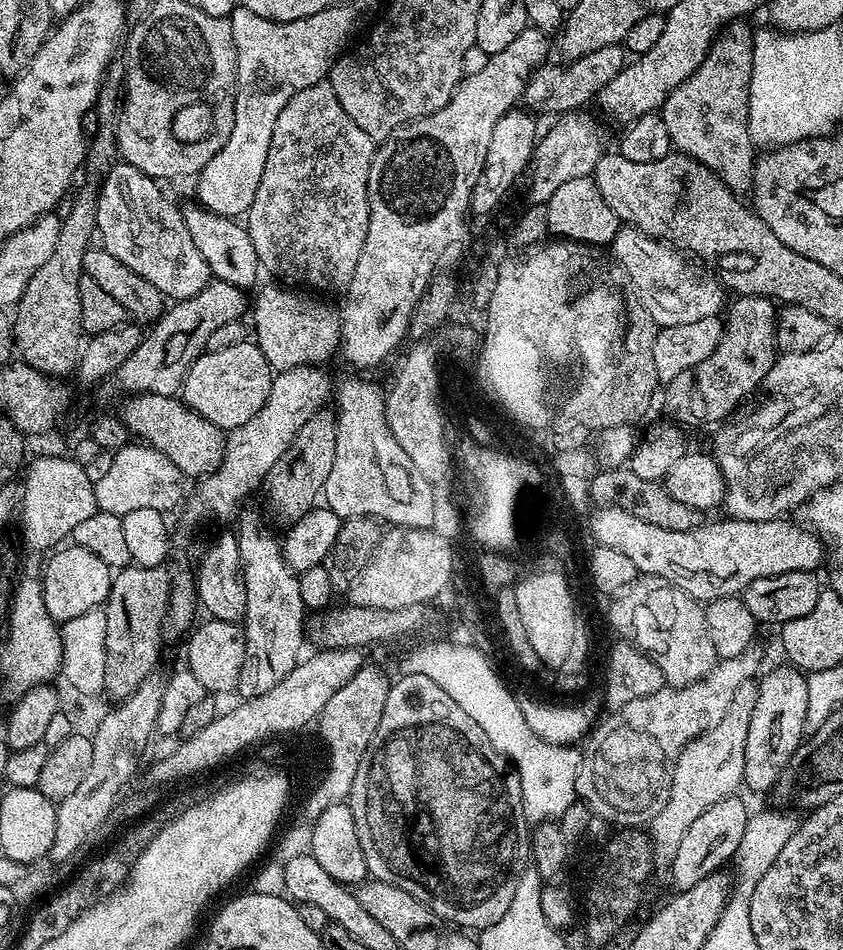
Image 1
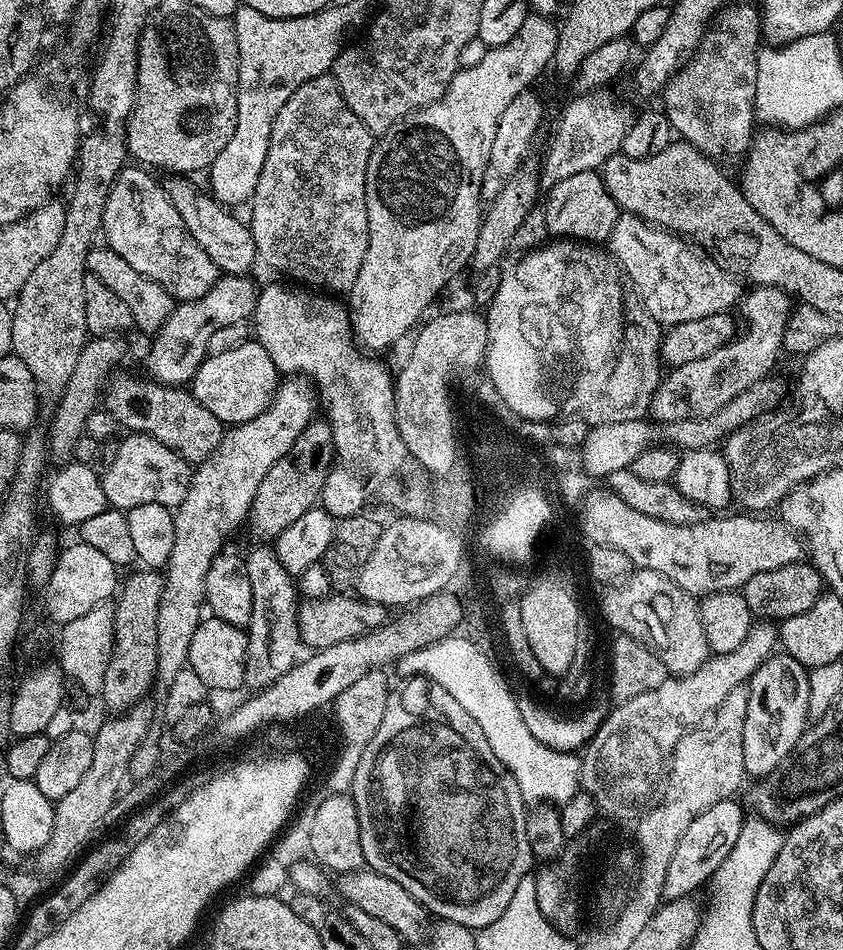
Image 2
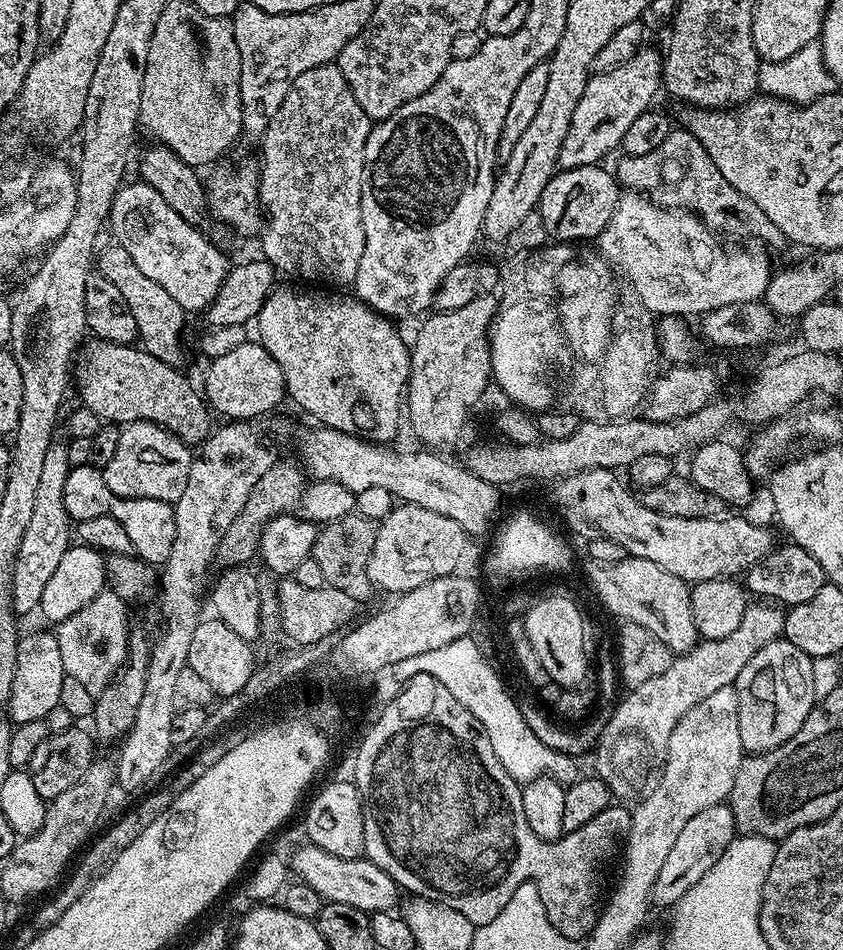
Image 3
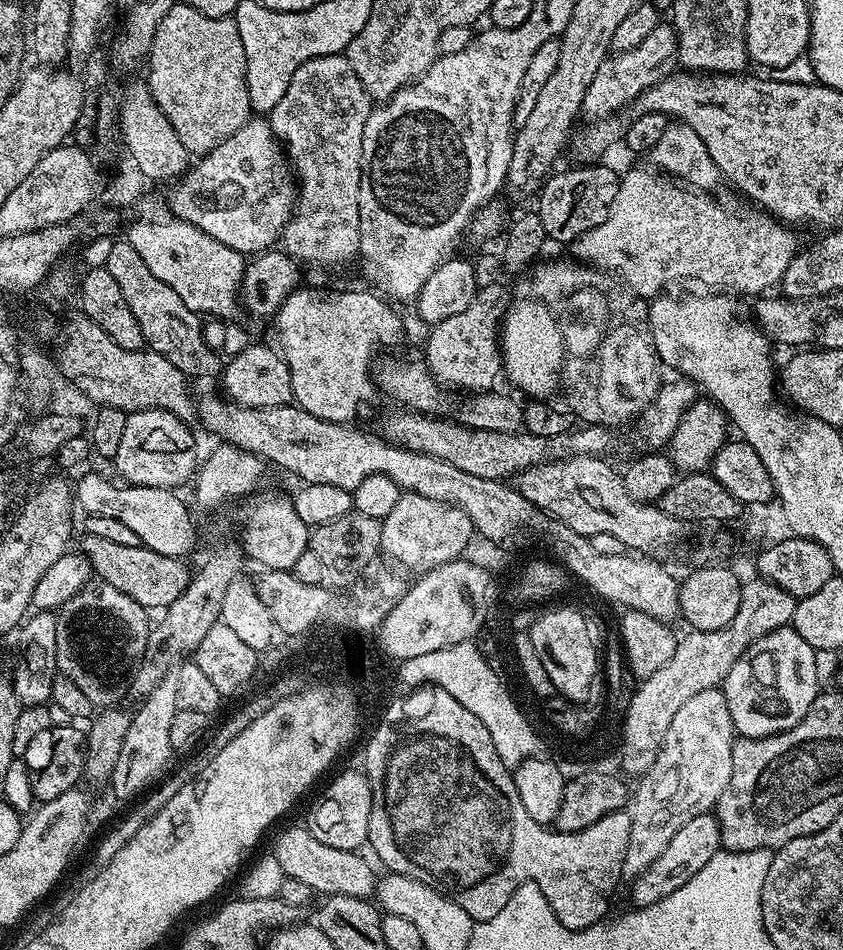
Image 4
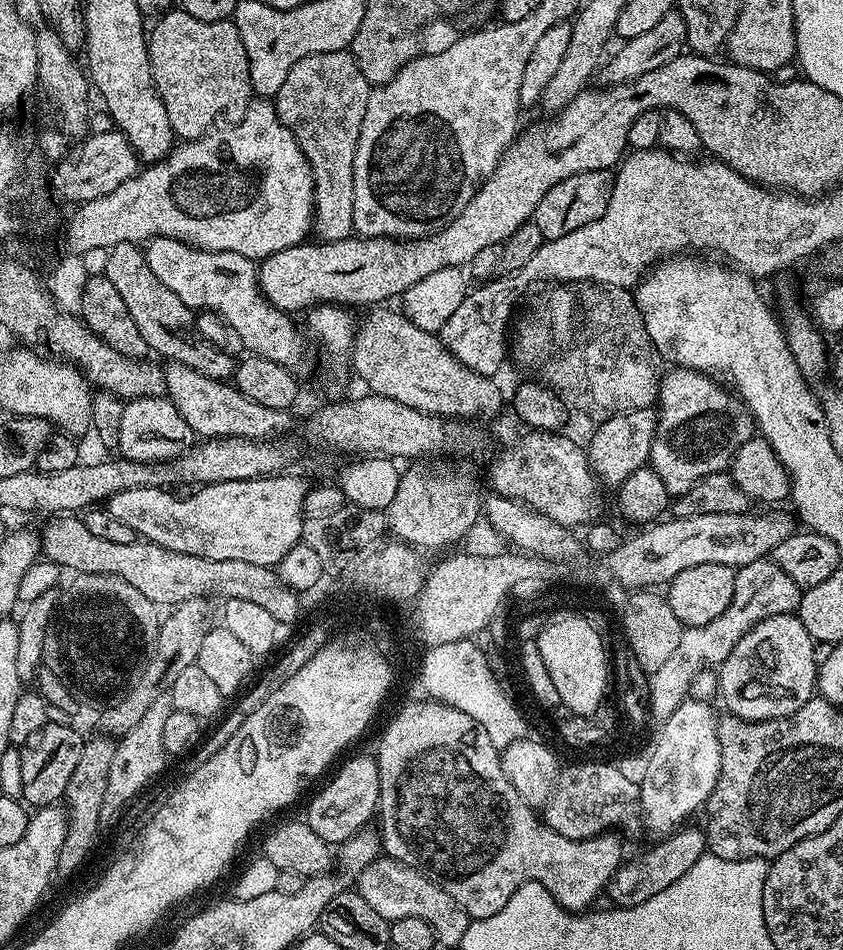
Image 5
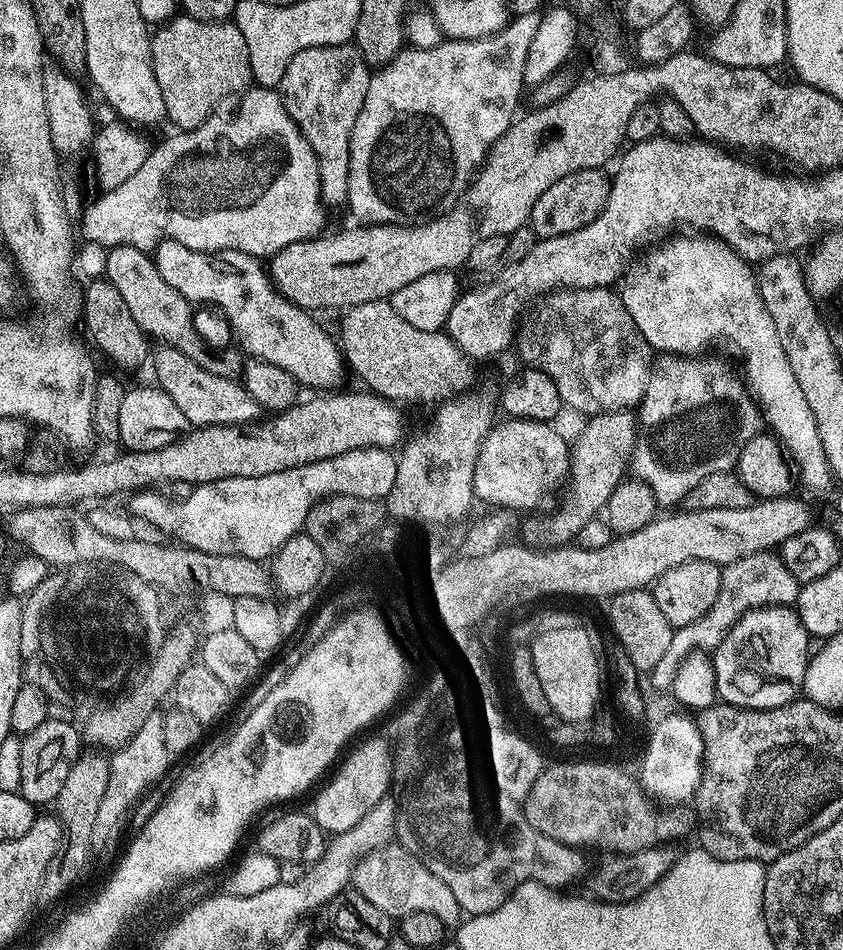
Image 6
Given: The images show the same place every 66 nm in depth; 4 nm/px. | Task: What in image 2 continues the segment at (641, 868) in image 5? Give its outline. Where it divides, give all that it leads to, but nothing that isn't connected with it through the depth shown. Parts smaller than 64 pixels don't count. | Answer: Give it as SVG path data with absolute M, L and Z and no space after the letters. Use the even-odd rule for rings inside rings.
M735 799L719 800L710 810L702 810L690 826L686 826L686 834L678 838L678 847L674 849L674 858L670 858L670 866L666 869L664 883L664 900L683 900L691 897L711 881L712 876L722 866L726 854L734 850L734 842L738 842L738 834L742 830L746 813L736 805Z

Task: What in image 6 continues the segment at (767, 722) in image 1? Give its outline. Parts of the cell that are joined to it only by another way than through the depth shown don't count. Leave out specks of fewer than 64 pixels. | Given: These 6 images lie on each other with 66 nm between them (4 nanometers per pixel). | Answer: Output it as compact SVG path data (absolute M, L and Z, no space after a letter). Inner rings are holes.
M769 604L765 608L751 608L740 617L726 638L714 650L713 664L716 670L716 688L719 699L725 704L739 708L766 710L790 703L801 695L804 675L810 659L810 637L806 626L802 626L795 607L782 604Z

